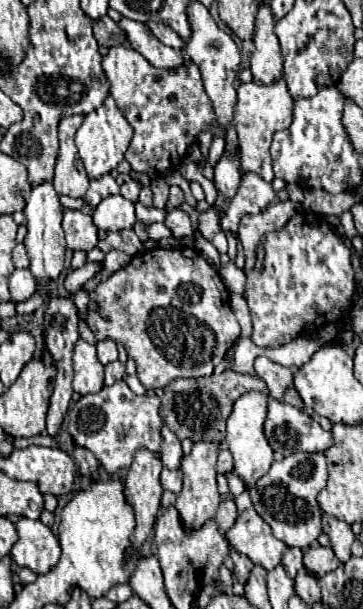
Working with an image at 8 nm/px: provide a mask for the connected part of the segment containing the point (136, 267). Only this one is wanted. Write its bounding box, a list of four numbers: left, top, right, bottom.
[86,249,240,389]

